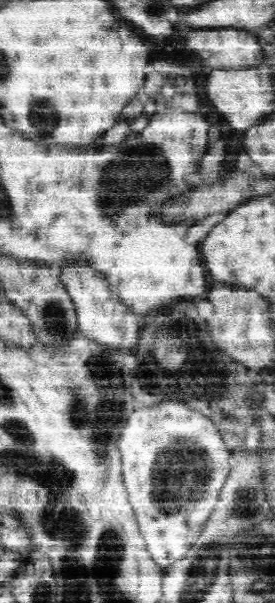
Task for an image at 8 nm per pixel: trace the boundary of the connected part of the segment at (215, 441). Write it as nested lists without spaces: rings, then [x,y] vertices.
[[[158,403],[136,409],[130,421],[126,421],[118,448],[121,451],[124,485],[129,493],[130,503],[136,509],[148,551],[152,553],[152,559],[156,561],[158,569],[168,571],[174,561],[186,557],[186,551],[190,549],[204,521],[214,509],[224,477],[230,471],[228,451],[212,421],[180,403]]]

